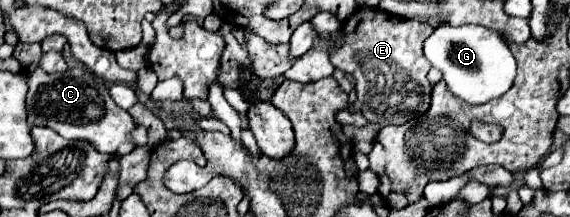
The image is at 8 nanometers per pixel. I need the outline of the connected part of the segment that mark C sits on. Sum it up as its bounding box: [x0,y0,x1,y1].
[25,67,135,155]

